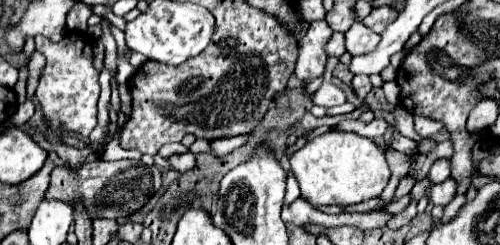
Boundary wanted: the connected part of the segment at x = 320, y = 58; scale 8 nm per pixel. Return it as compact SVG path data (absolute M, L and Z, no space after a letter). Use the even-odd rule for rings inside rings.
M320 20L312 22L306 36L298 42L298 62L296 62L296 76L302 84L310 84L312 80L324 74L324 66L328 60L326 44L332 36L330 26Z

